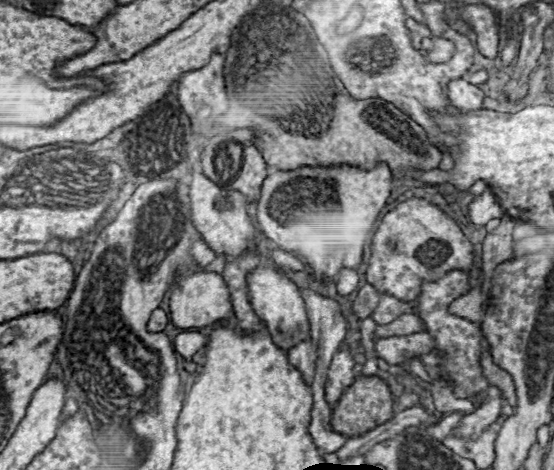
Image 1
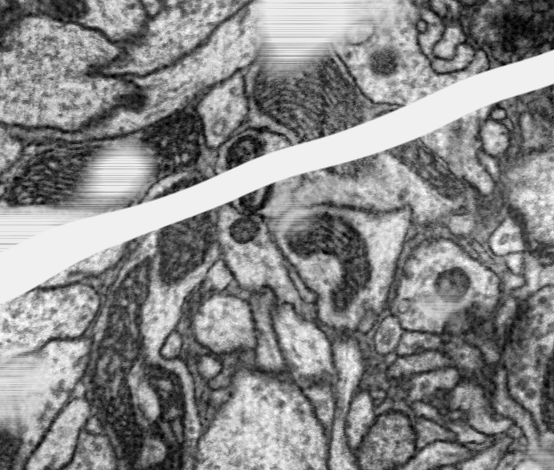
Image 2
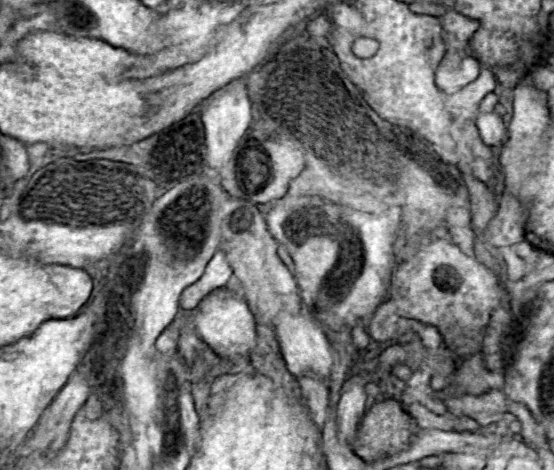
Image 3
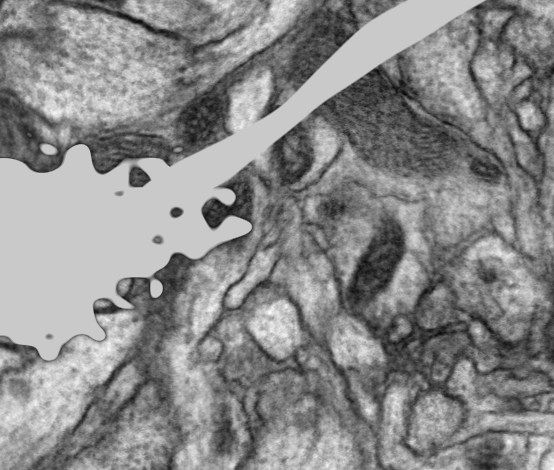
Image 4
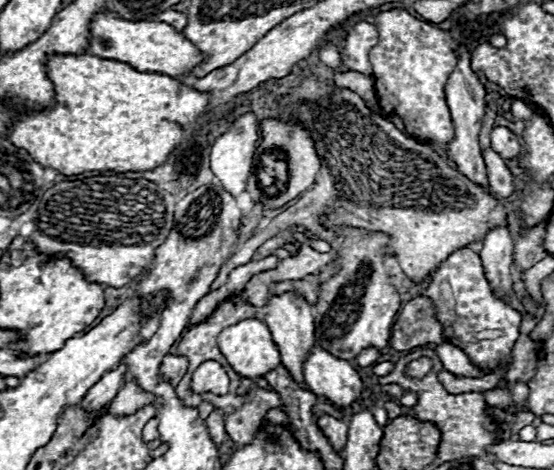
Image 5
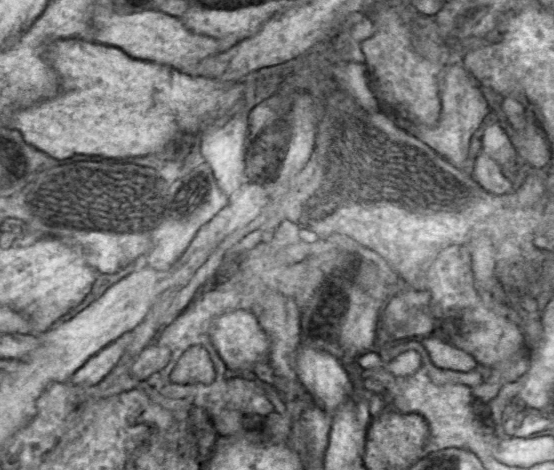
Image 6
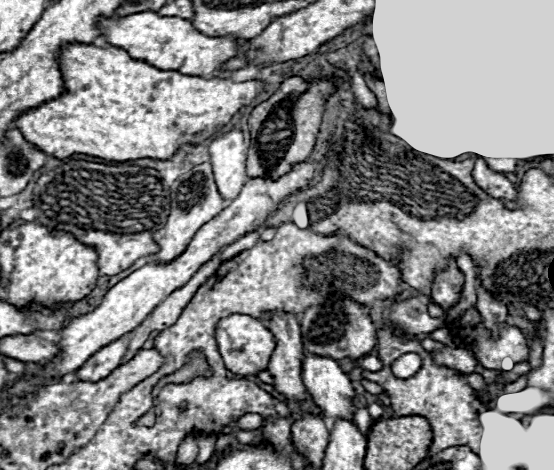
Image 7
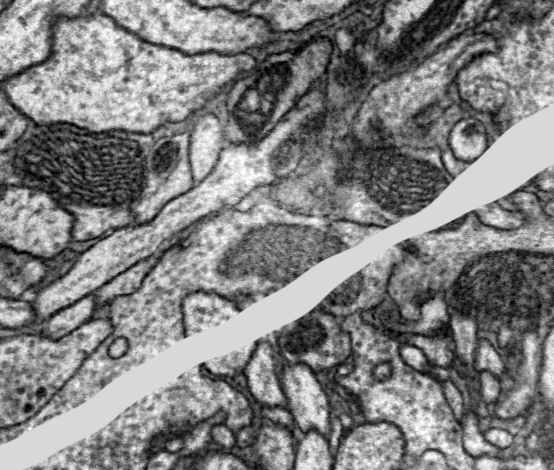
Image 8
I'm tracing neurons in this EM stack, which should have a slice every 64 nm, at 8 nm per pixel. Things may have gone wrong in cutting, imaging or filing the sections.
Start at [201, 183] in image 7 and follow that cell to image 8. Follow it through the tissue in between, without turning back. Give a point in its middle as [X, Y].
[168, 175]

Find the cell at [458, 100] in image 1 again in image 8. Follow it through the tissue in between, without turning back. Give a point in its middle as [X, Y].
[467, 140]

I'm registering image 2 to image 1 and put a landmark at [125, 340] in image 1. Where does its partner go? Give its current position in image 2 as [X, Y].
[144, 363]

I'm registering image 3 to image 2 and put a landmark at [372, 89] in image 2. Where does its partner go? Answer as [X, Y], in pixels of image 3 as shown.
[378, 103]

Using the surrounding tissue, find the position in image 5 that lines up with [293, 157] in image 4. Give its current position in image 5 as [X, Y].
[267, 180]

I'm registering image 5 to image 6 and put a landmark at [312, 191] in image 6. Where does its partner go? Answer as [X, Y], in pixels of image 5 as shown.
[323, 202]

